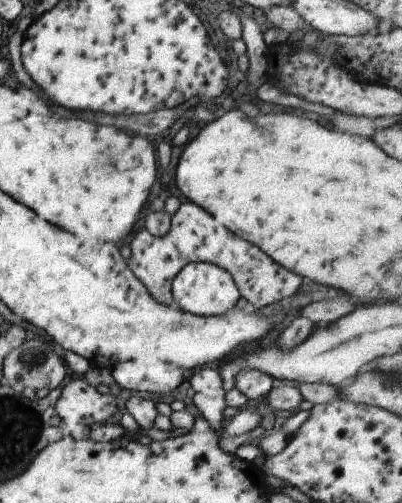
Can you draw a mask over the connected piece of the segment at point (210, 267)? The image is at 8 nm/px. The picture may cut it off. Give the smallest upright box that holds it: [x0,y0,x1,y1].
[172,262,240,316]

